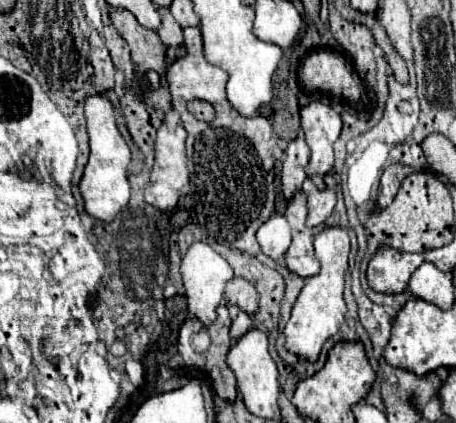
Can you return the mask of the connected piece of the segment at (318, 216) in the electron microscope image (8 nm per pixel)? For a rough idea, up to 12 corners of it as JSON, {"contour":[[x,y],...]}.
{"contour":[[324,177],[326,189],[310,179],[302,185],[308,199],[308,227],[322,225],[336,205],[336,179]]}

